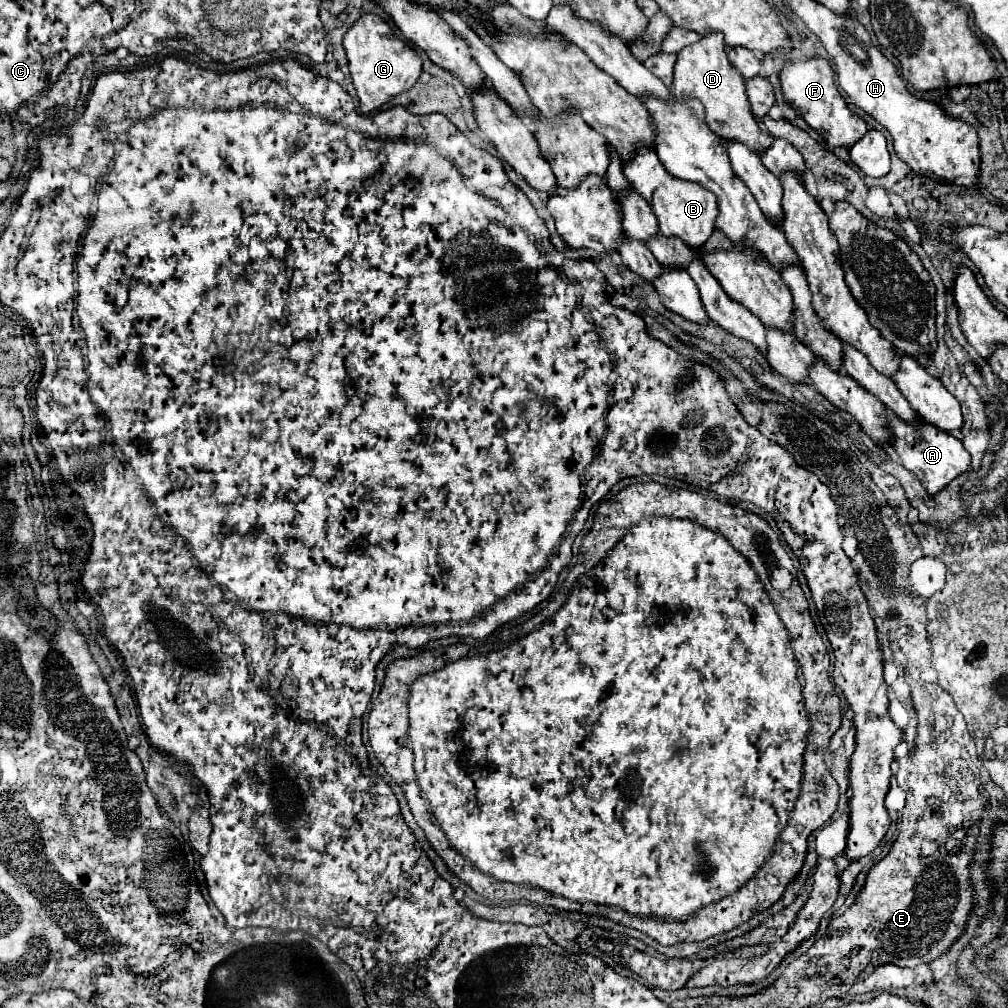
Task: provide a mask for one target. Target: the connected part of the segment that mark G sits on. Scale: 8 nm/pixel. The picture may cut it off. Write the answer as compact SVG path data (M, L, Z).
M361 15L345 33L343 47L363 113L373 113L391 97L411 89L421 75L421 57L407 41L399 39L389 23L385 23L379 15Z

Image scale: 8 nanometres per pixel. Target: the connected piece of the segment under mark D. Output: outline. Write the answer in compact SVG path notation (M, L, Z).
M709 33L695 45L689 45L677 53L671 93L677 99L699 99L705 107L707 125L725 141L739 141L757 155L763 153L763 149L767 149L767 145L773 141L773 137L759 127L747 101L745 79L731 67L723 37L719 37L719 33Z

